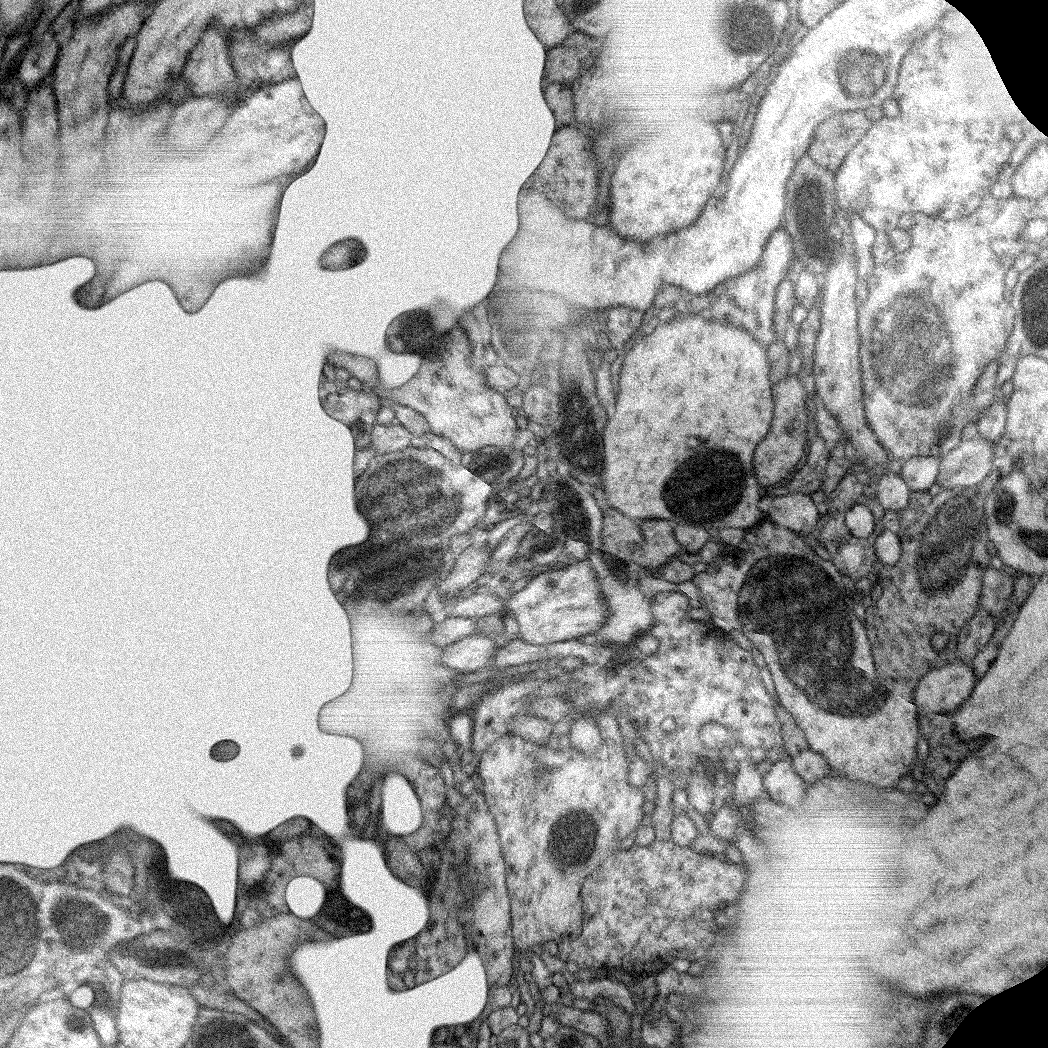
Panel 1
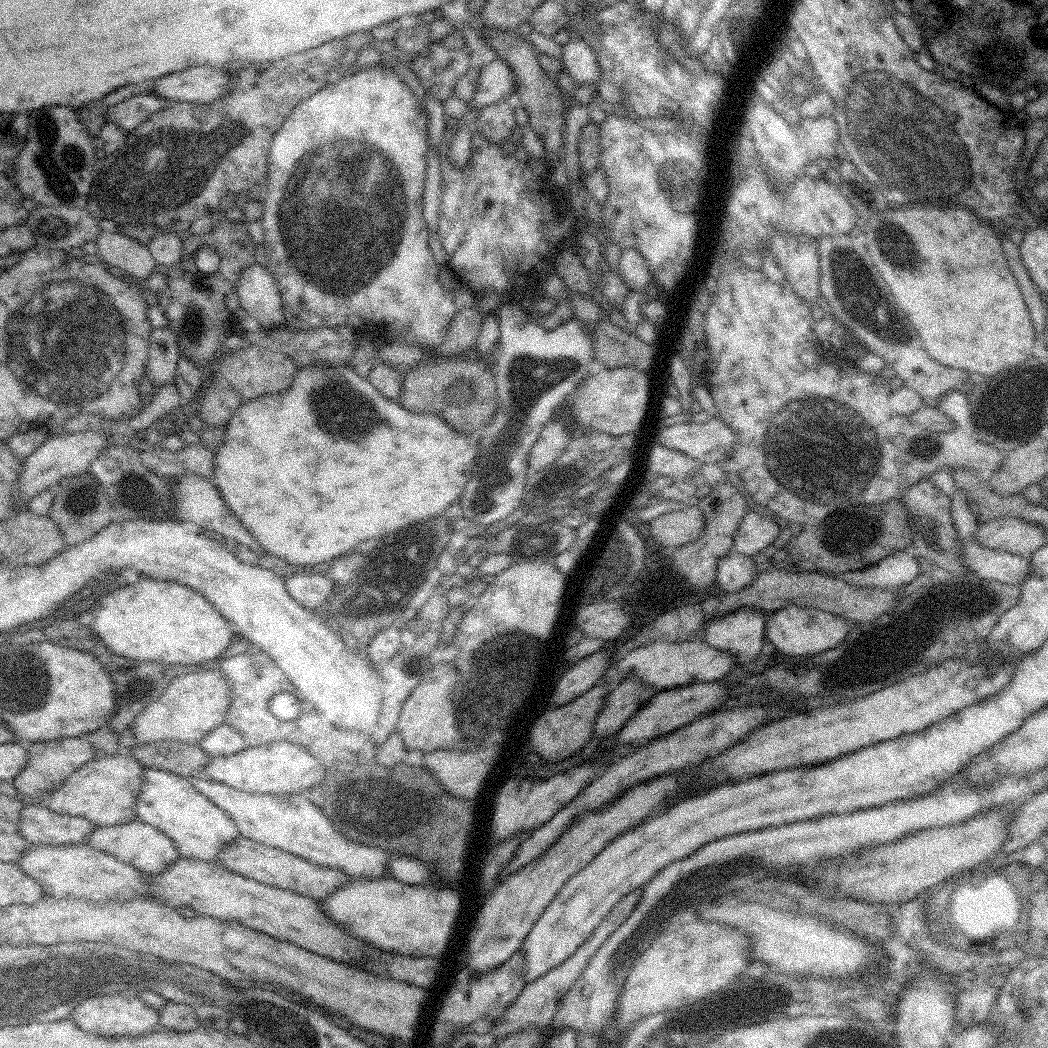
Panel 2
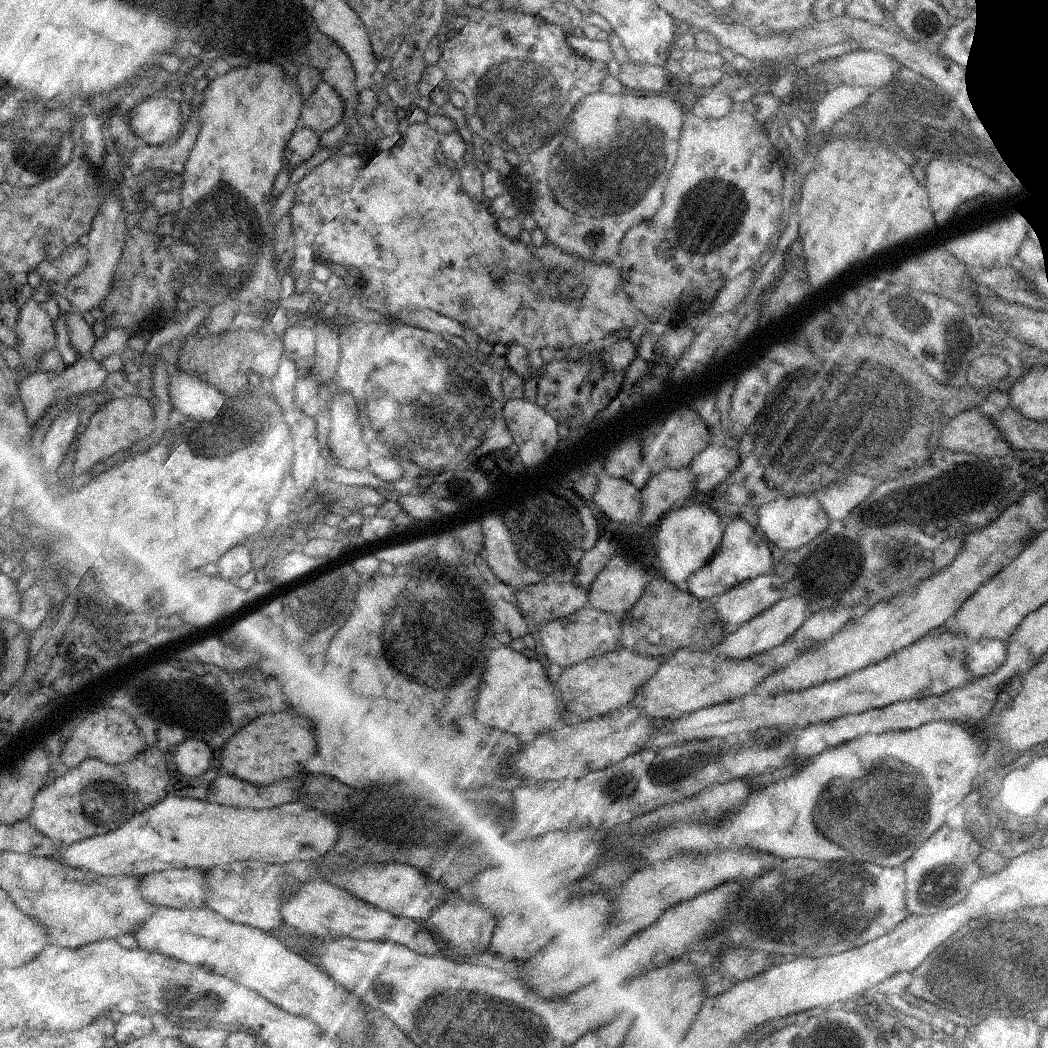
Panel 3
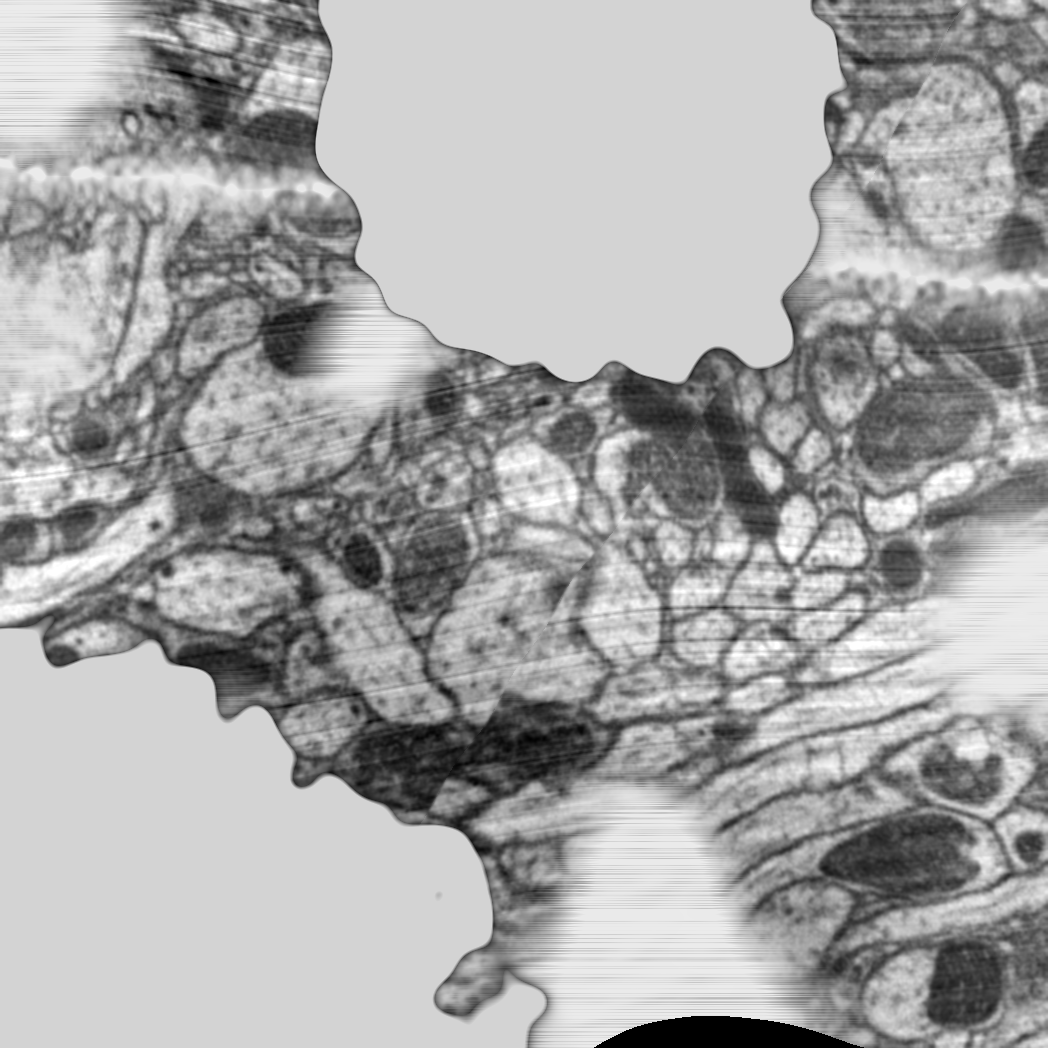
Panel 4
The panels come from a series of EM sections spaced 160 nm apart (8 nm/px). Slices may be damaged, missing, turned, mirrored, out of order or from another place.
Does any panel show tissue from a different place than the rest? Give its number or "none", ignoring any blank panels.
none

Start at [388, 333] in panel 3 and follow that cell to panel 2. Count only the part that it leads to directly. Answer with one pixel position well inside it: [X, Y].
[615, 401]

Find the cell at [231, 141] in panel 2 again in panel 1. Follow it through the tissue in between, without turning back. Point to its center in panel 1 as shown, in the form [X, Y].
[937, 583]

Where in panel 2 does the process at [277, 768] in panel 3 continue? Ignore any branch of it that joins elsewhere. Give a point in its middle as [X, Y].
[280, 769]

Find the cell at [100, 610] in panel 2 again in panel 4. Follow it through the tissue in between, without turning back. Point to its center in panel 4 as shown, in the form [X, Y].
[215, 590]

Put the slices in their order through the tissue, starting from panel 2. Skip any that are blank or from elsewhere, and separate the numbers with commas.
2, 1, 4, 3

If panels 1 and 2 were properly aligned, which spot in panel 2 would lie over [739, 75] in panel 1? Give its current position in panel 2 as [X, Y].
[61, 647]

